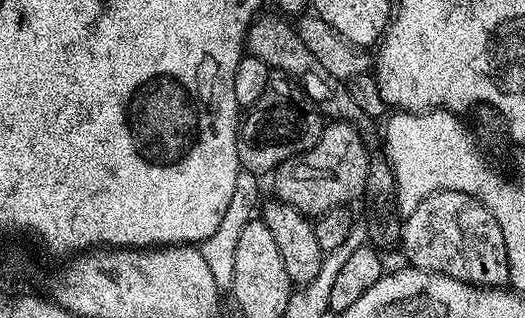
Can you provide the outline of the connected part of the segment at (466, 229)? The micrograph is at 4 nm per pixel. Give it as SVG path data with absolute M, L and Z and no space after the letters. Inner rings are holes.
M433 192L409 217L403 220L399 228L399 245L405 251L410 265L428 272L447 274L456 280L475 284L479 288L503 288L509 284L507 270L507 246L503 246L503 230L499 230L499 222L483 206L481 201L462 192Z

